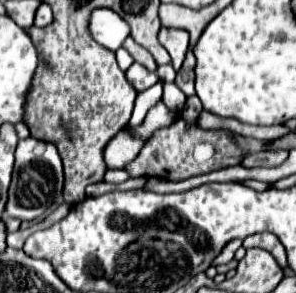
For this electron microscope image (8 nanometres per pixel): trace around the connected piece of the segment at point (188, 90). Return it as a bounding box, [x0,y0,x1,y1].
[175,49,196,97]

